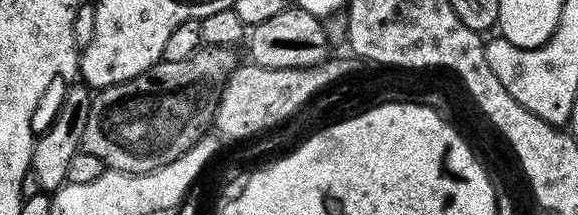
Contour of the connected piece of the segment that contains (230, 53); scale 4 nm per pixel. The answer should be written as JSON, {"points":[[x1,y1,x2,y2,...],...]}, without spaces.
{"points":[[202,45,201,49,195,51,187,60,171,60,170,62,162,60,154,64,147,72,143,72,131,80,98,89,96,93,92,95,93,103,89,109,89,115,87,116,87,128,83,128,81,149,91,152,91,156,99,156,99,160,103,160,103,164,108,169,118,170,127,175,152,174,154,171,159,170,161,166,171,164,173,160,178,160,179,157,187,153,188,150,207,133,210,127,214,125,218,97,225,86,225,82,231,77,239,65,237,52,238,51,231,46]]}

